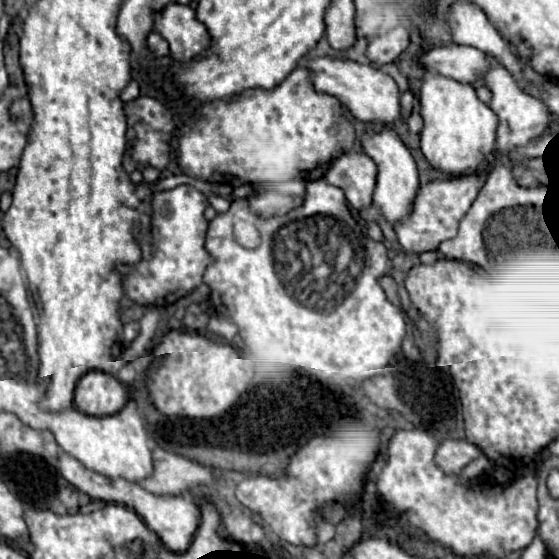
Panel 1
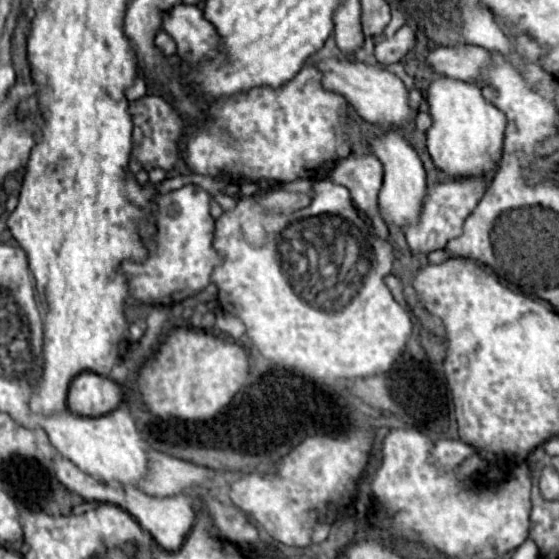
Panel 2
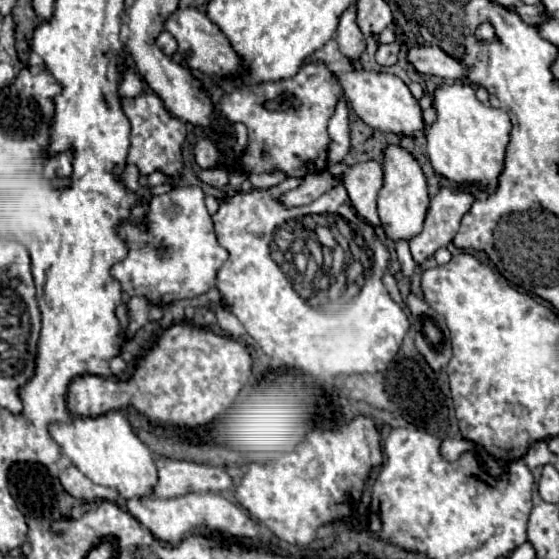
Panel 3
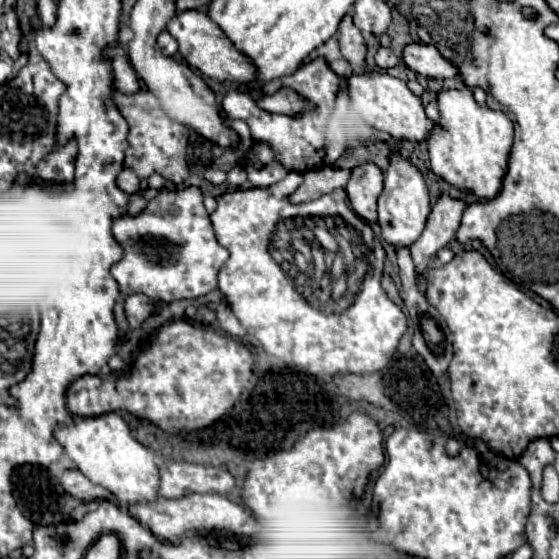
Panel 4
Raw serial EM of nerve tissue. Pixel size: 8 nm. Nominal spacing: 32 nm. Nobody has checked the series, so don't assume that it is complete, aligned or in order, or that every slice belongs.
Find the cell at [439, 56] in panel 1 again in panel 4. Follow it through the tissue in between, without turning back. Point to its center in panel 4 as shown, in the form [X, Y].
[425, 61]

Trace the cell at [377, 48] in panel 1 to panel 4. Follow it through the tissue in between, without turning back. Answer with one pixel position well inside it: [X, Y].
[386, 59]

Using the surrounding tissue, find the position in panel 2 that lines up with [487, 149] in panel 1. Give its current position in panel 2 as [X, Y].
[494, 148]

